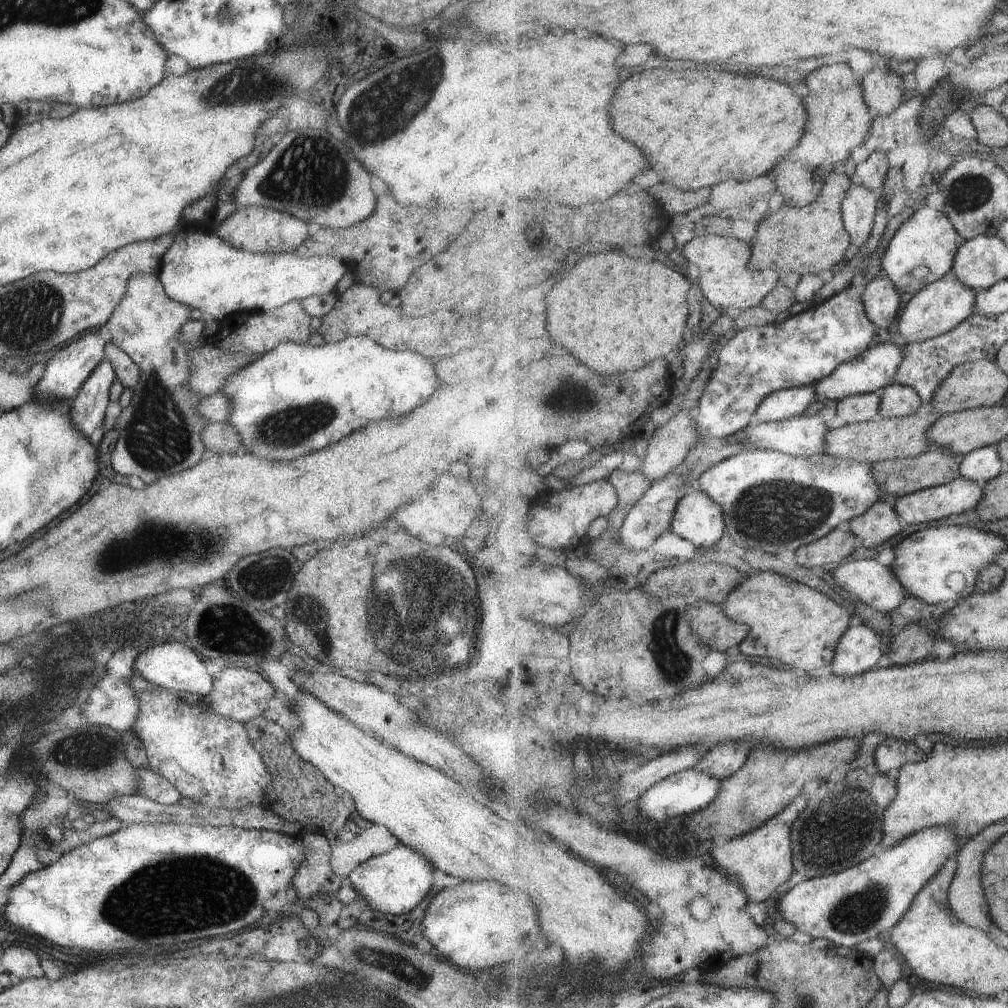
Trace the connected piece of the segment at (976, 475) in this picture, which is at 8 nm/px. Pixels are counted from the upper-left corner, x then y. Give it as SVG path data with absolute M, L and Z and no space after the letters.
M987 446L963 457L961 477L984 485L1000 477L1006 469L1005 460L996 446Z

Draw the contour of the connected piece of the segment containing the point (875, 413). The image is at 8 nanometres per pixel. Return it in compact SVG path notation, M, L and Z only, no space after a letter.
M874 392L857 394L839 401L836 406L836 414L845 420L845 425L862 424L880 417L881 406L881 397Z

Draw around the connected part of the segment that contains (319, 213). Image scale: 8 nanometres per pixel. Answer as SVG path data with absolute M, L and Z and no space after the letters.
M288 130L283 138L272 146L267 155L253 166L235 188L235 210L248 205L265 206L270 210L291 214L305 223L315 223L324 228L345 229L365 220L373 214L377 198L370 186L369 172L365 172L357 160L351 162L347 148L325 130Z

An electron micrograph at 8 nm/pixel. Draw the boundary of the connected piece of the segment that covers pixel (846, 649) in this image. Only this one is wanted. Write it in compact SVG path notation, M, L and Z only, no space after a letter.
M854 623L837 645L832 673L853 678L876 669L883 660L882 637L864 623Z

